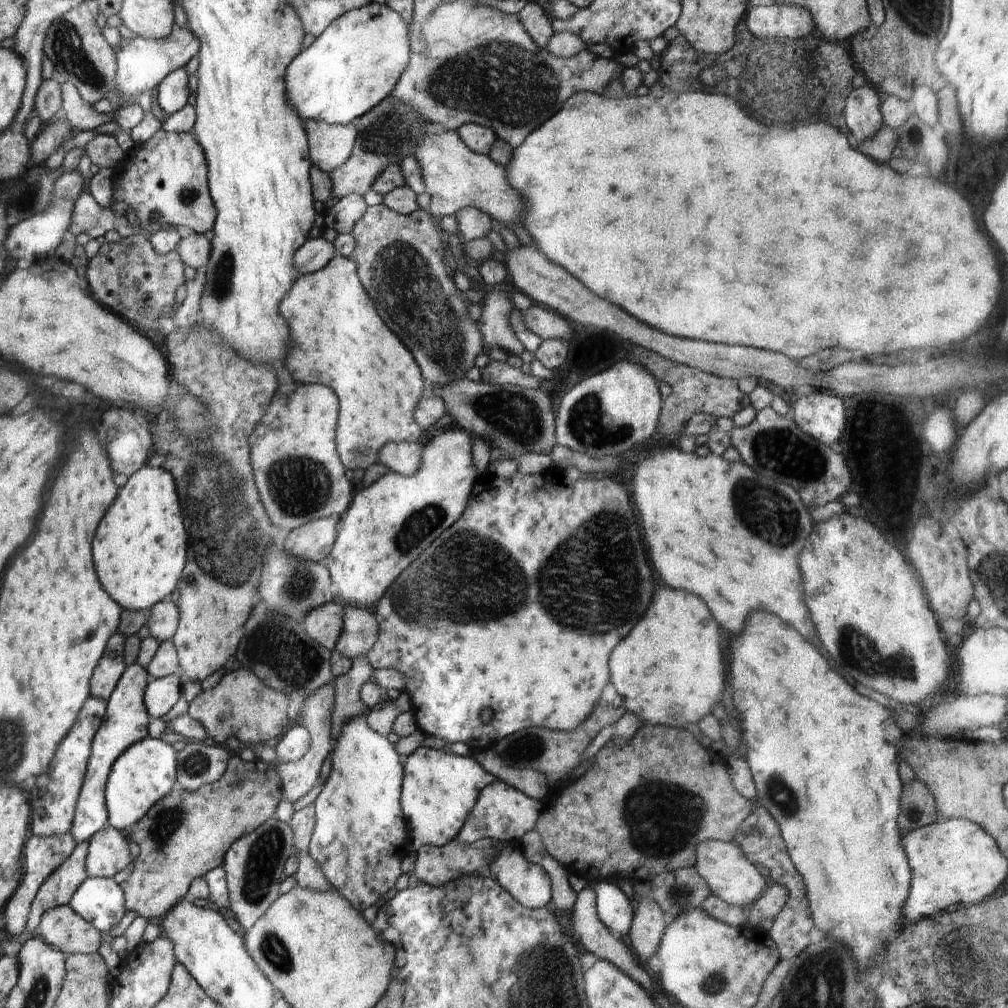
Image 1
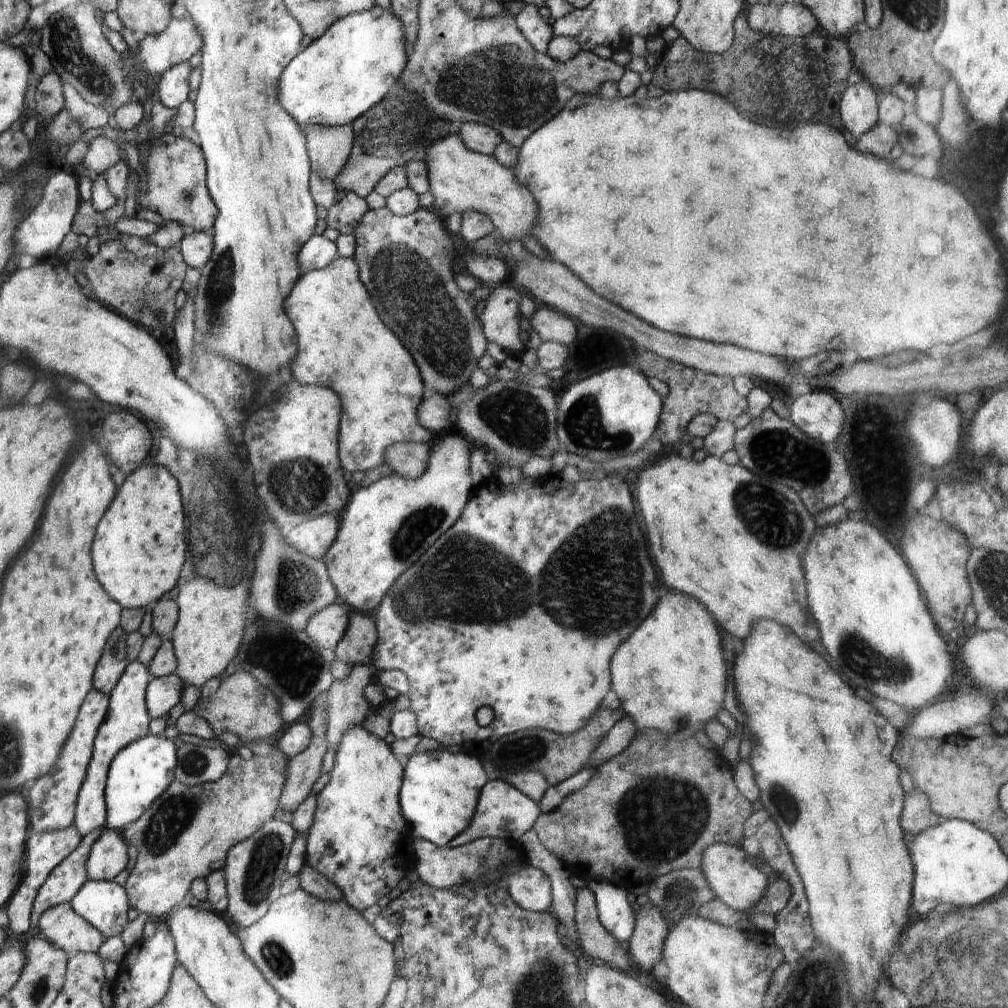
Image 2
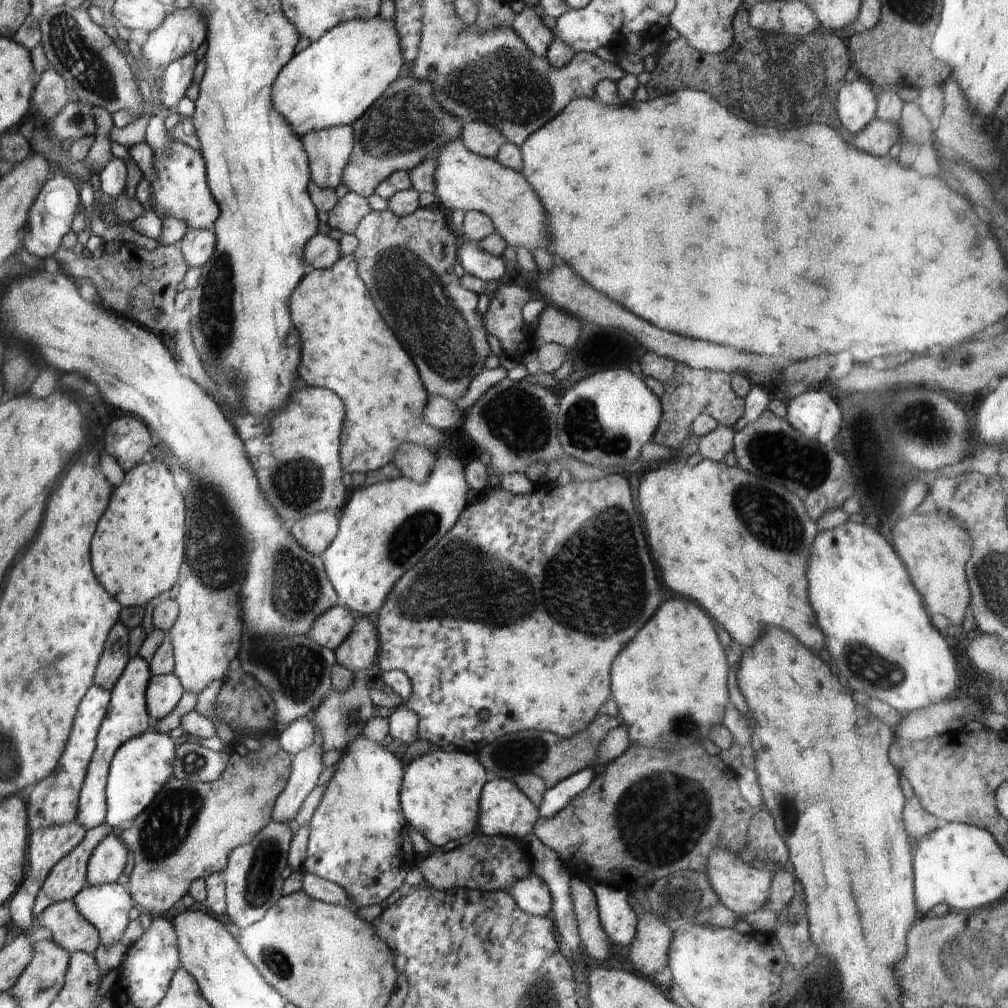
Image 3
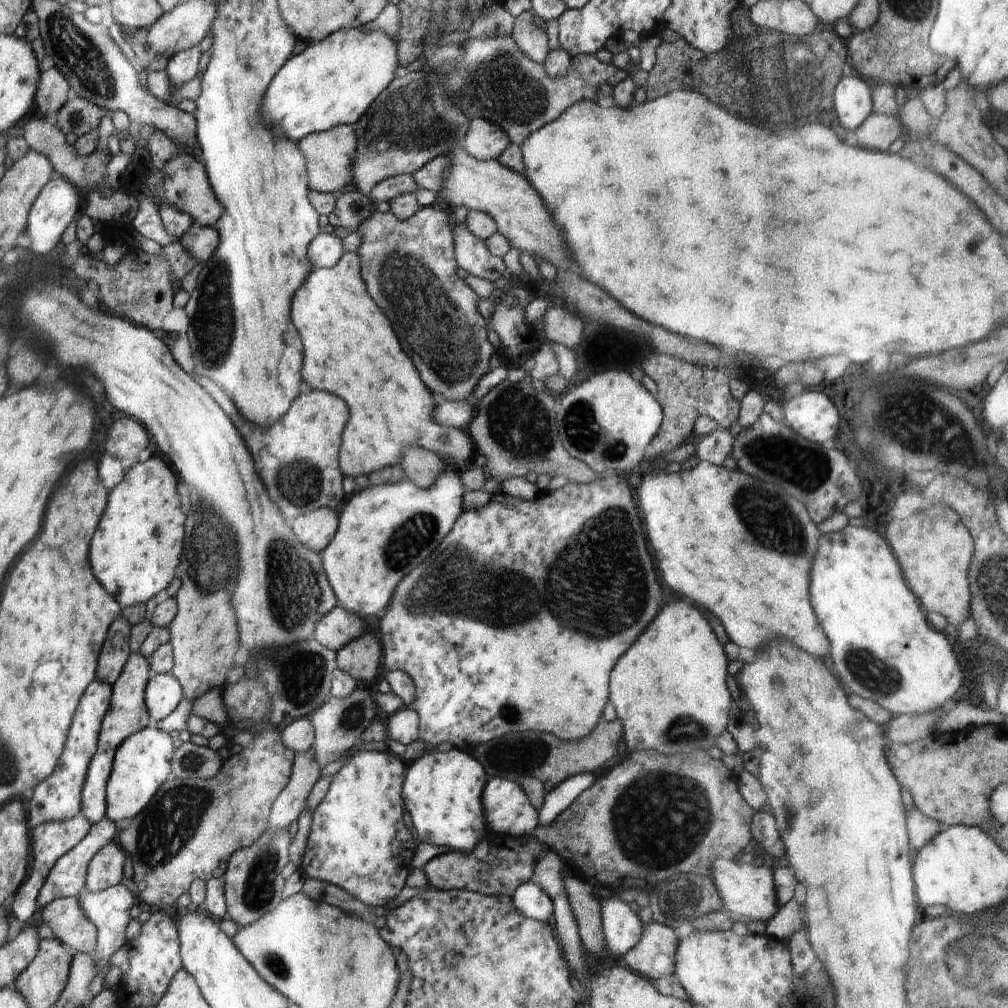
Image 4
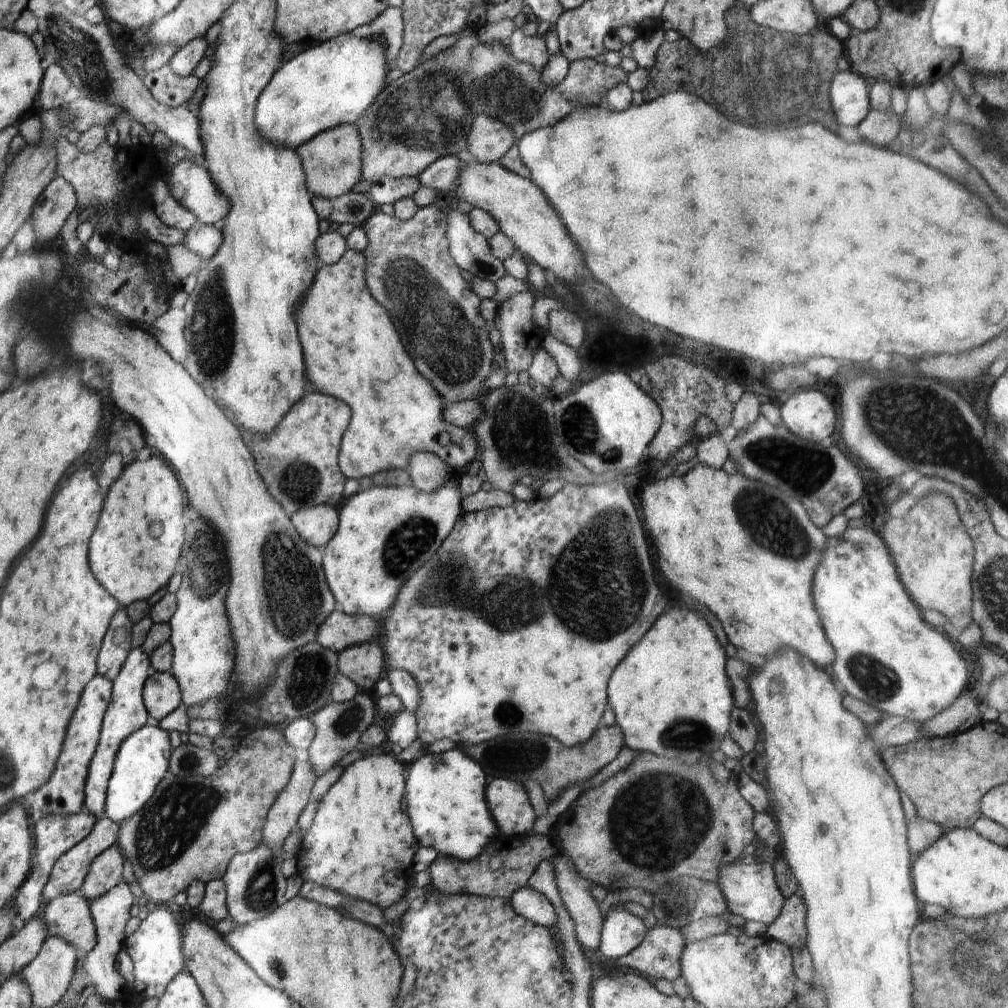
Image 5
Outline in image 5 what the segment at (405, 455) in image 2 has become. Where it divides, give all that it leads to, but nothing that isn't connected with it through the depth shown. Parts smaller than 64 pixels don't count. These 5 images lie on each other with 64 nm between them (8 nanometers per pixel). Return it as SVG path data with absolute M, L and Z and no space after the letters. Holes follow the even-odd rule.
M428 451L414 452L406 470L410 475L411 484L425 493L438 490L454 474L441 458Z

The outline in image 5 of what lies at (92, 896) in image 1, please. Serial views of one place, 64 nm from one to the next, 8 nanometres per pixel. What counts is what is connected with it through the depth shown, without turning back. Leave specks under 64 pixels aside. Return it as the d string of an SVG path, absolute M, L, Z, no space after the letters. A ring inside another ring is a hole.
M124 880L120 881L114 888L108 889L106 894L95 899L88 899L93 921L97 929L97 946L92 952L85 955L85 967L89 971L91 984L96 987L96 994L109 1001L118 1002L120 994L125 986L125 981L116 968L116 955L125 942L125 926L130 918L130 908L136 903L136 898L130 891L130 886Z

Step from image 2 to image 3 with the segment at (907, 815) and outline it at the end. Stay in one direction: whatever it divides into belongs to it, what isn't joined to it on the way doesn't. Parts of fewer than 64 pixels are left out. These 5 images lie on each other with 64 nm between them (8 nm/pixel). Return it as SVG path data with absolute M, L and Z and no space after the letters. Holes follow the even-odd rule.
M912 796L904 808L904 826L906 826L908 836L912 838L912 844L921 841L921 838L925 837L926 834L944 824L943 819L928 814L927 810L920 804L919 798Z

